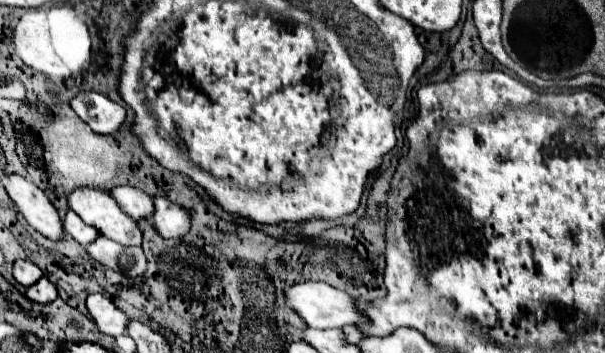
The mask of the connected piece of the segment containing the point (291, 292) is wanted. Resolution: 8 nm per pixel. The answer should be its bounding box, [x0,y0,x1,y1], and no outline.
[285,281,367,329]

